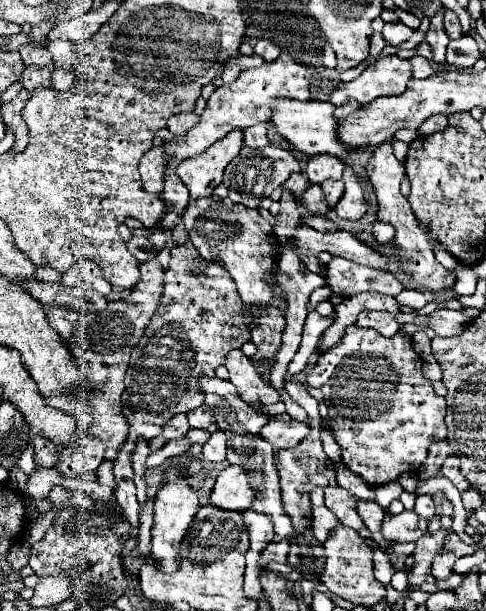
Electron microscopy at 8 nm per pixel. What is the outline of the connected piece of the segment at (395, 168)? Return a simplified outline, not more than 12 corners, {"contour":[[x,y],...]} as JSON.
{"contour":[[382,143],[368,161],[378,219],[396,227],[402,271],[418,289],[456,281],[436,261],[400,193],[404,165]]}

